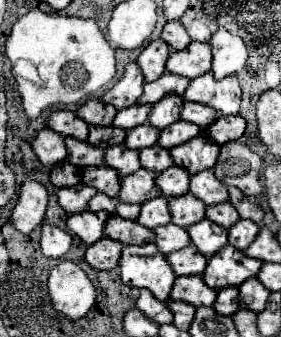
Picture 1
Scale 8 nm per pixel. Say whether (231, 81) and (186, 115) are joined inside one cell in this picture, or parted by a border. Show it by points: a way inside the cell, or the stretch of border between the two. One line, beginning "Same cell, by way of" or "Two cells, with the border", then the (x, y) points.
Two cells, with the border (184, 100), (193, 103), (200, 103), (201, 105), (207, 105), (207, 107), (215, 109), (215, 111), (218, 113), (218, 116)

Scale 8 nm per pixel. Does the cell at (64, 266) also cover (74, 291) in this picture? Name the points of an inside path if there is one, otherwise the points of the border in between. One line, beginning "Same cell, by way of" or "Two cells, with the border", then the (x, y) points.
Same cell, by way of (66, 279)

